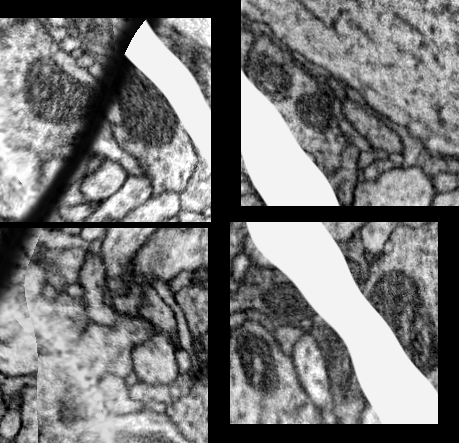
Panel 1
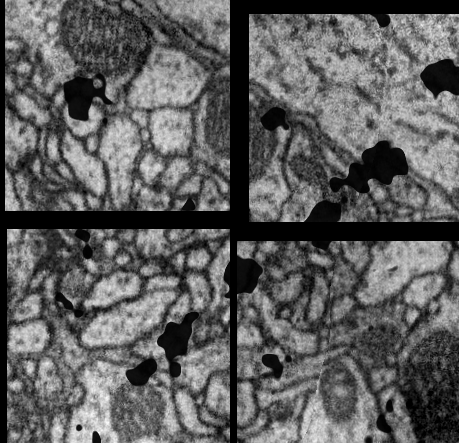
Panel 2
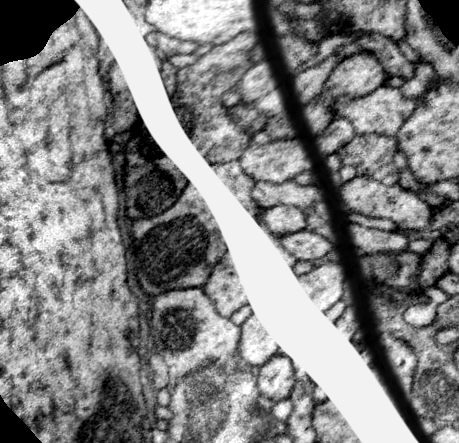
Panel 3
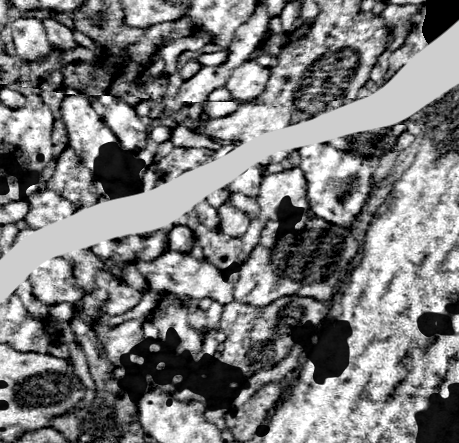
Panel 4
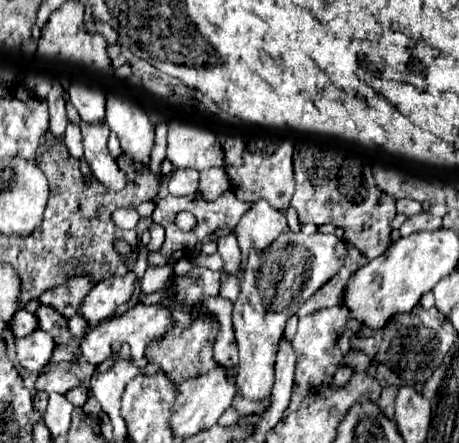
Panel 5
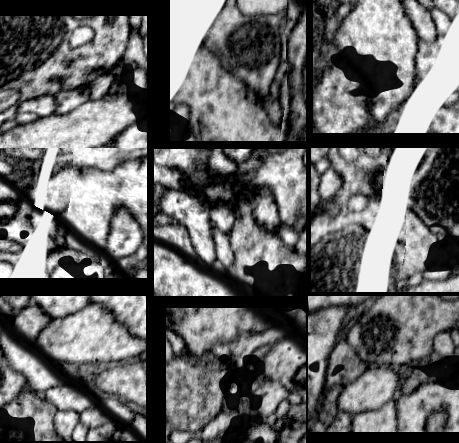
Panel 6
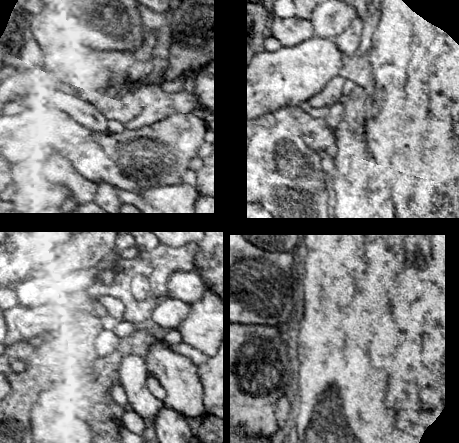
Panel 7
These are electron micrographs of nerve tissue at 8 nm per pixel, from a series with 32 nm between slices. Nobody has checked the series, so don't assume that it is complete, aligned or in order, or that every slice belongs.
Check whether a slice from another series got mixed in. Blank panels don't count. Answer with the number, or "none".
6

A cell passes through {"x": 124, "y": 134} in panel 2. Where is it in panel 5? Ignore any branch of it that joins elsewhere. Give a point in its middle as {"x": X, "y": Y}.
{"x": 123, "y": 113}

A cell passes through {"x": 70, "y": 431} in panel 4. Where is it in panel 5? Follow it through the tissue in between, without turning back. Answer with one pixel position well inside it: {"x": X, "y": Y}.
{"x": 386, "y": 403}

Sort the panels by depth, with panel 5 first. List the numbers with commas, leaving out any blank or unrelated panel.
5, 7, 3, 1, 4, 2

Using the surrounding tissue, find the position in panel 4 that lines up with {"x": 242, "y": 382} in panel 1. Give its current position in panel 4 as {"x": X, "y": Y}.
{"x": 16, "y": 372}

